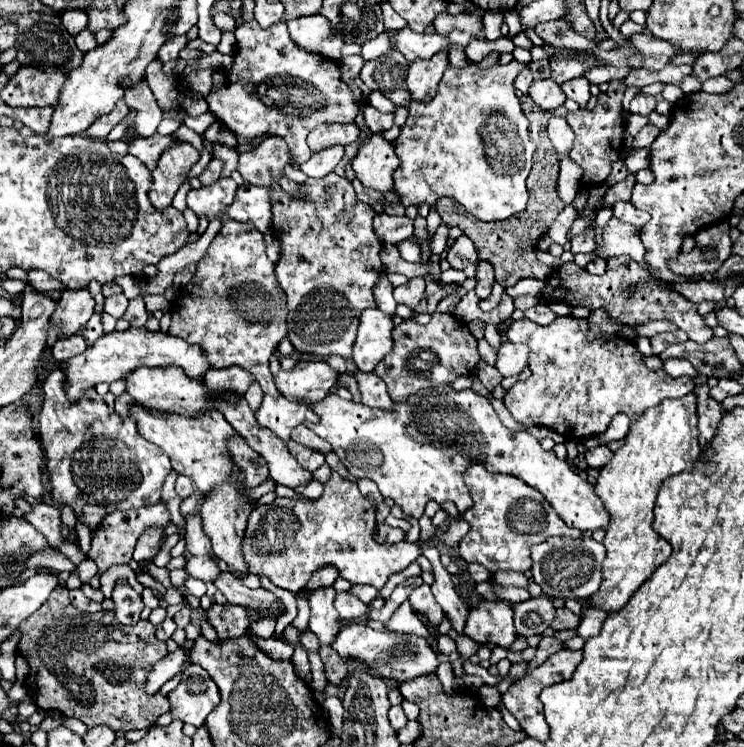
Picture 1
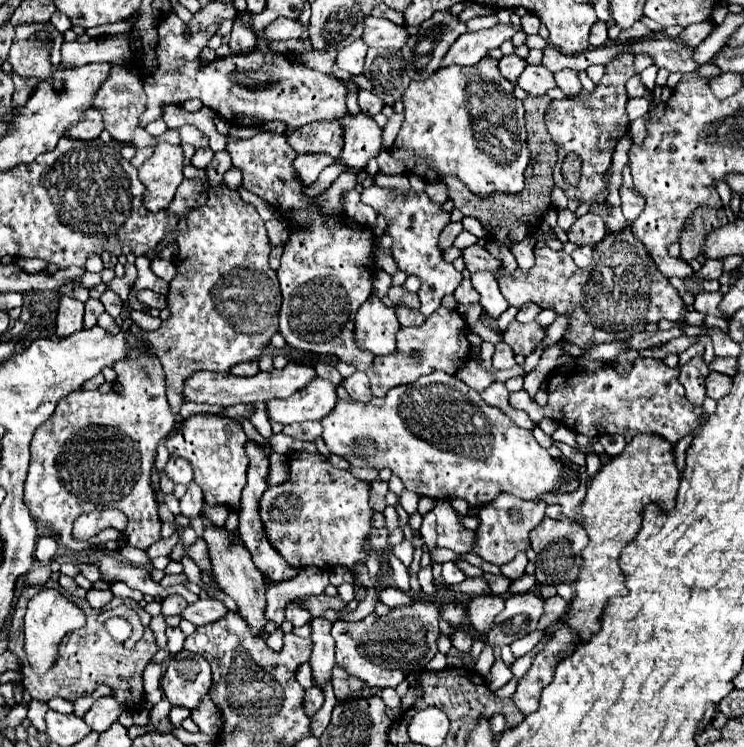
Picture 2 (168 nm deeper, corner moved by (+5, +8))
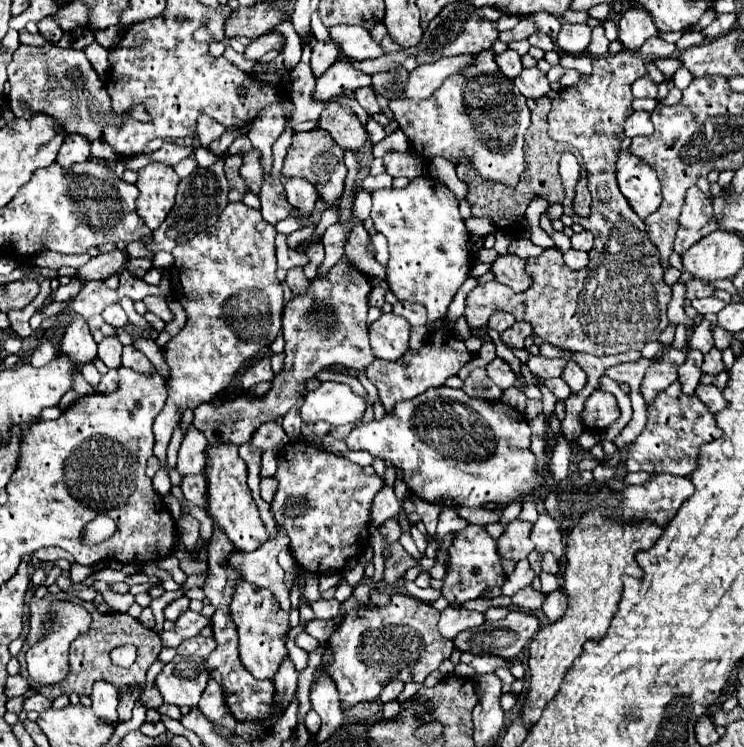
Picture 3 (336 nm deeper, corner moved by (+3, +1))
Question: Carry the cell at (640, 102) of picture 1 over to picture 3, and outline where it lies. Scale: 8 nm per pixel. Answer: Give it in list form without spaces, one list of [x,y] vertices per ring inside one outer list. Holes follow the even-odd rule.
[[[640,77],[634,85],[632,85],[632,93],[634,97],[650,97],[650,99],[658,99],[658,85],[648,77]]]

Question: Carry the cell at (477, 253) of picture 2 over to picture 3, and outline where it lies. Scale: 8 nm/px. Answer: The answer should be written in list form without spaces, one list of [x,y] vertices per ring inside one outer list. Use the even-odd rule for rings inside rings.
[[[500,255],[492,263],[492,271],[496,275],[496,281],[512,287],[516,293],[522,293],[532,285],[532,279],[526,273],[526,261],[516,255]]]

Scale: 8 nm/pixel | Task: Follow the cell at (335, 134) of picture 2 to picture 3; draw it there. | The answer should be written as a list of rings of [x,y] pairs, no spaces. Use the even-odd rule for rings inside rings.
[[[314,129],[308,133],[294,133],[292,145],[284,159],[282,175],[284,177],[304,177],[308,183],[314,185],[320,199],[324,199],[328,205],[334,205],[342,197],[342,191],[344,191],[344,177],[346,177],[344,151],[334,143],[330,133],[322,129]]]

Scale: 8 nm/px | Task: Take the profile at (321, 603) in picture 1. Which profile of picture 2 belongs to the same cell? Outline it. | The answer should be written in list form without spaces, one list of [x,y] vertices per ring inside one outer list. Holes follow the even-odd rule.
[[[322,616],[310,620],[312,642],[314,642],[310,666],[312,666],[316,686],[322,686],[322,682],[330,680],[330,672],[334,666],[334,638],[330,634],[330,626],[332,622]]]

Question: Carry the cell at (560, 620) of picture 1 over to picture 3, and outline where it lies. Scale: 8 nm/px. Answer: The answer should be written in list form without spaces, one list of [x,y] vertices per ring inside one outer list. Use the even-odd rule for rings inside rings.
[[[556,589],[552,593],[546,593],[546,599],[542,603],[542,611],[548,617],[548,621],[554,623],[554,621],[558,621],[564,615],[566,605],[568,605],[568,601],[566,601],[564,591],[562,589]]]

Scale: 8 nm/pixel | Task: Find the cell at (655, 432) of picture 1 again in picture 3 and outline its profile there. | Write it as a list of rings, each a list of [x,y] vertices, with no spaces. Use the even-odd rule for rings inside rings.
[[[612,491],[606,503],[578,521],[574,531],[566,535],[566,569],[564,569],[564,593],[568,595],[568,609],[562,619],[540,629],[532,637],[528,649],[528,667],[530,667],[530,689],[522,703],[522,725],[530,731],[532,725],[540,719],[546,703],[556,695],[566,671],[572,667],[572,661],[580,657],[586,641],[598,641],[606,635],[606,629],[618,609],[622,593],[622,575],[644,577],[636,563],[638,551],[648,551],[654,541],[660,539],[660,527],[652,521],[634,521],[632,525],[618,525],[614,519],[604,519],[604,507],[618,503],[618,491]]]

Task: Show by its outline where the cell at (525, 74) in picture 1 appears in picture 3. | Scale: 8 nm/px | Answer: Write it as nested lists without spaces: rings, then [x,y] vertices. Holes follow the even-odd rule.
[[[506,49],[502,53],[496,55],[496,63],[500,67],[500,71],[508,77],[508,79],[514,79],[520,69],[522,69],[522,63],[520,63],[520,55],[514,51],[514,49]]]

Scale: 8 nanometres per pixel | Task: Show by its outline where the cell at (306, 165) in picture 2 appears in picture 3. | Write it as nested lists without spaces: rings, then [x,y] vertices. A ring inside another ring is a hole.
[[[302,177],[286,179],[284,187],[286,187],[286,199],[296,209],[298,217],[308,219],[312,215],[312,211],[314,211],[314,203],[318,199],[314,187],[308,181],[304,181]]]

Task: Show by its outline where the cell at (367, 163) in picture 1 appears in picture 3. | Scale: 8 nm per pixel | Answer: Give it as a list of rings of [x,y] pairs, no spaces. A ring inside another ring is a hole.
[[[328,103],[320,113],[320,129],[328,131],[342,149],[360,149],[368,141],[368,131],[360,125],[354,111],[340,103]]]

